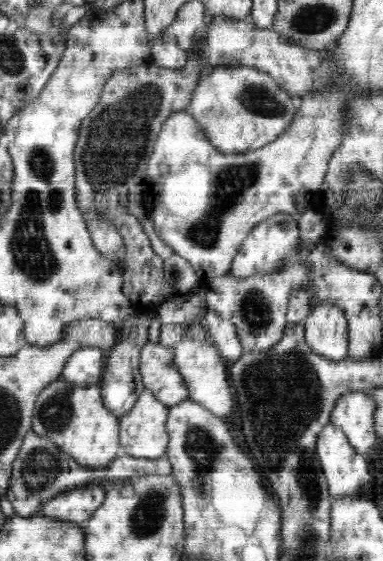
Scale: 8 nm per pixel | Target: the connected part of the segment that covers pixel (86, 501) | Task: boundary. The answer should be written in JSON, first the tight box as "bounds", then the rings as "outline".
{"bounds":[37,483,107,524],"outline":[[[86,483],[62,492],[44,503],[37,515],[56,520],[84,524],[103,503],[107,494],[105,484]]]}

